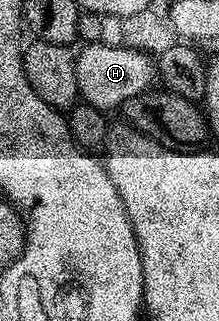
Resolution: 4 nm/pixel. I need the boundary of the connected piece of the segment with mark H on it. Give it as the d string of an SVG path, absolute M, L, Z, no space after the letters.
M101 41L81 46L76 51L77 93L80 101L91 104L106 112L116 111L131 96L139 96L150 89L155 82L155 62L148 53L132 47L110 46Z

